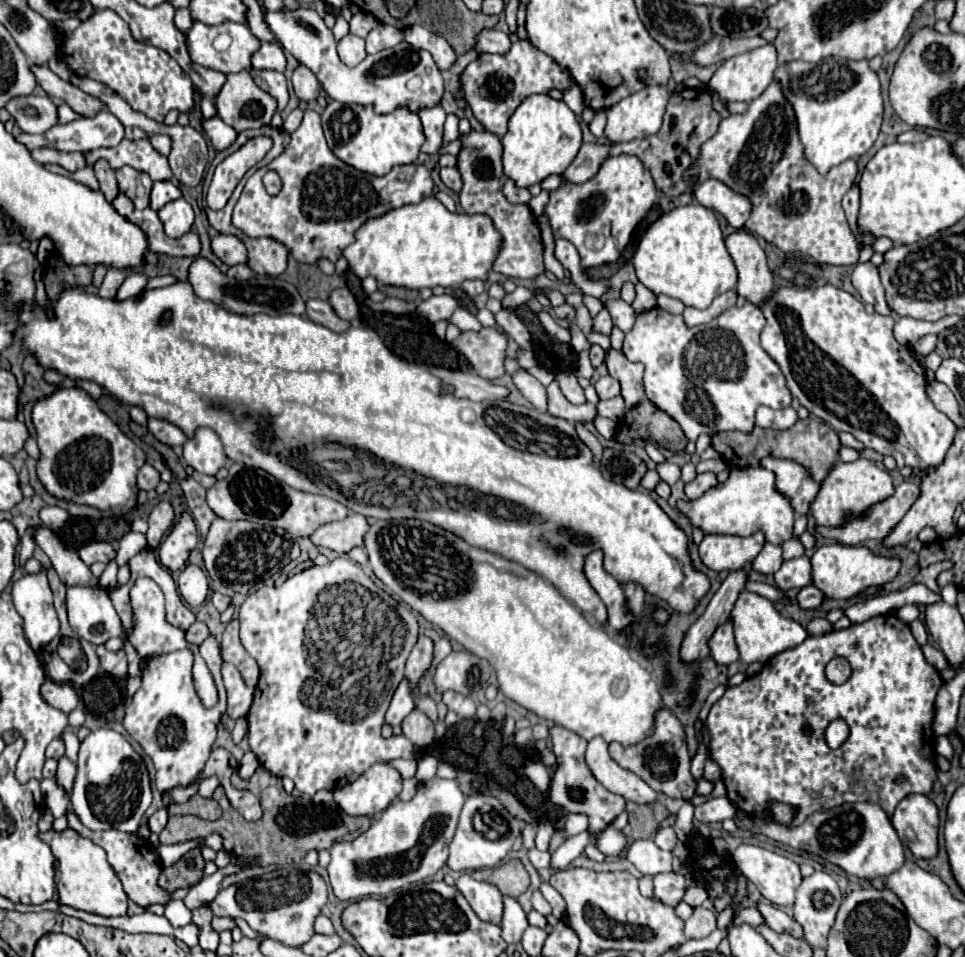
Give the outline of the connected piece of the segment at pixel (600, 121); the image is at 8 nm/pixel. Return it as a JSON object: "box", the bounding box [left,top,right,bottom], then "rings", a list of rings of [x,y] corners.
{"box":[590,111,606,137],"rings":[[[598,111],[596,117],[592,119],[590,123],[590,131],[594,137],[602,137],[604,135],[604,125],[606,125],[606,113],[604,111]]]}

